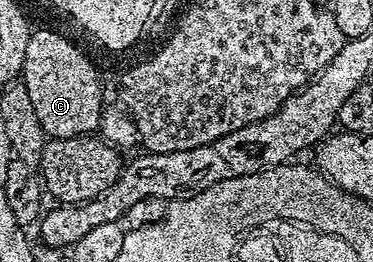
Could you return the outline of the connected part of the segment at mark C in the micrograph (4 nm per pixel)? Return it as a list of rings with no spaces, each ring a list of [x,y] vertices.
[[[32,30],[29,45],[25,45],[25,65],[21,76],[25,89],[29,89],[29,98],[41,121],[41,129],[51,139],[68,139],[98,132],[105,110],[99,71],[77,44],[47,30]]]

